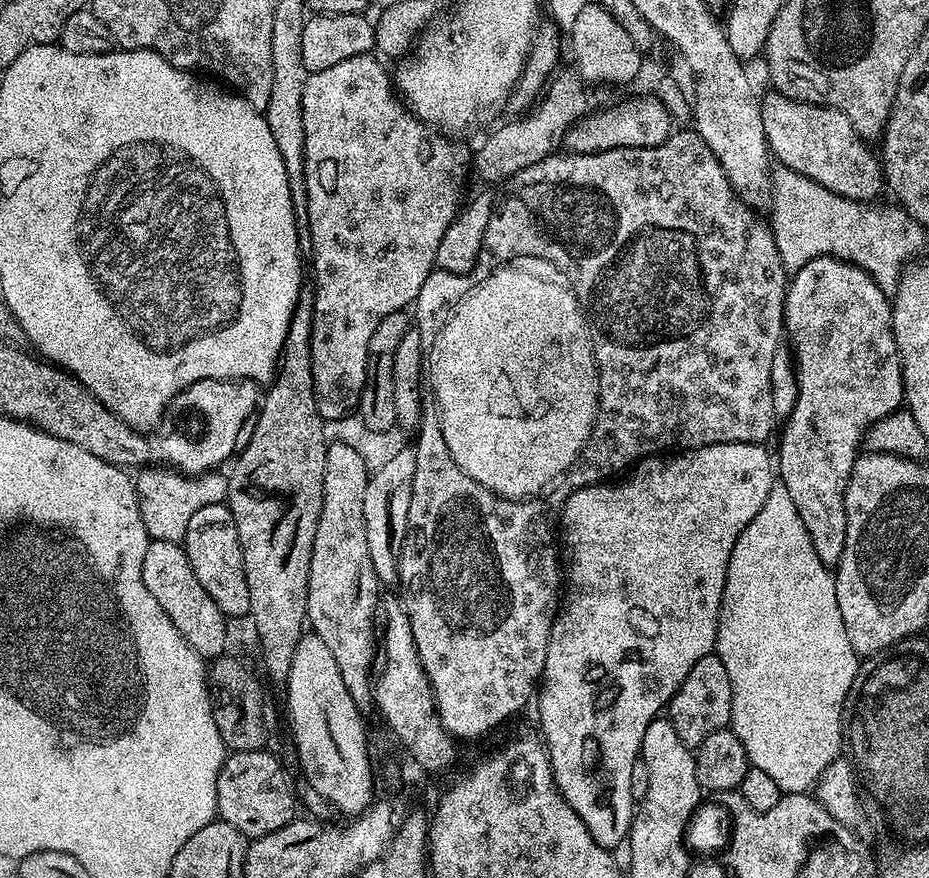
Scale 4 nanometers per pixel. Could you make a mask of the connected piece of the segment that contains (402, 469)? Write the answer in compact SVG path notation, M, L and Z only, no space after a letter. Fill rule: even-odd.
M407 444L391 461L371 471L364 492L362 515L366 527L367 552L376 577L386 586L399 581L399 551L409 526L410 499L416 470L417 449Z

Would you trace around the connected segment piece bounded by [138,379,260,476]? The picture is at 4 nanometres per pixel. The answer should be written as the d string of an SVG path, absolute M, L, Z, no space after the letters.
M200 379L192 383L171 399L169 409L174 412L192 410L200 414L204 422L202 436L190 440L180 434L140 432L138 439L144 444L145 465L165 466L189 476L202 475L221 467L220 464L228 458L230 460L237 451L242 428L247 427L259 400L260 388L254 380Z

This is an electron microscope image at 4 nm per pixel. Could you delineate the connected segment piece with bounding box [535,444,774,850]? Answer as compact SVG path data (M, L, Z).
M715 444L705 448L680 450L675 454L646 456L639 461L635 469L637 472L629 480L624 480L621 484L599 482L586 485L571 493L559 509L562 544L563 547L564 544L568 547L566 591L563 593L556 619L552 622L550 642L546 646L546 666L544 673L540 675L535 704L537 703L536 712L540 715L539 735L544 747L548 749L548 761L552 767L552 776L556 780L556 789L572 807L574 814L582 818L586 830L590 830L590 838L594 838L598 846L616 850L619 844L621 847L627 841L628 834L632 831L634 815L634 801L630 794L630 770L641 759L640 747L646 734L646 726L651 720L657 719L662 710L667 709L672 695L679 690L686 674L694 670L696 663L703 656L713 655L716 647L716 623L720 617L720 599L734 542L738 542L742 530L746 530L746 526L754 522L754 514L762 510L762 502L766 502L774 483L774 460L773 457L772 460L768 457L766 449L764 444Z

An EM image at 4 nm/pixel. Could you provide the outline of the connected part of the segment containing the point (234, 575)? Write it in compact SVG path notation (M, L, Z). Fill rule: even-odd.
M227 503L205 506L195 511L186 526L182 547L190 562L190 570L194 570L194 578L198 578L206 594L214 598L218 610L222 610L228 618L247 617L250 610L250 586L246 586L246 570L238 530Z

